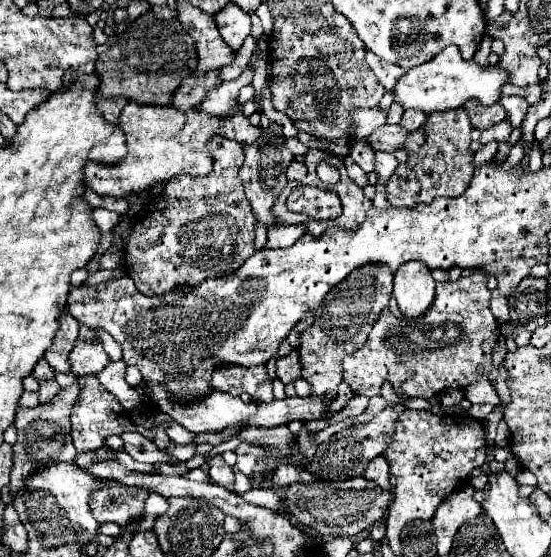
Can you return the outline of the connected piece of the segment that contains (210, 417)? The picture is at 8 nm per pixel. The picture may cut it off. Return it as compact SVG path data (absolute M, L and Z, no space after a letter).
M141 382L137 386L139 394L149 400L151 404L155 404L161 412L169 414L177 424L181 424L183 428L187 428L189 432L217 432L217 430L225 430L225 428L231 428L231 426L239 426L241 422L241 416L253 416L253 412L257 412L257 404L255 402L243 402L239 396L231 396L227 392L221 392L221 390L211 390L213 394L209 394L201 404L197 406L177 406L171 398L169 398L169 392L161 386L145 386L145 382Z

